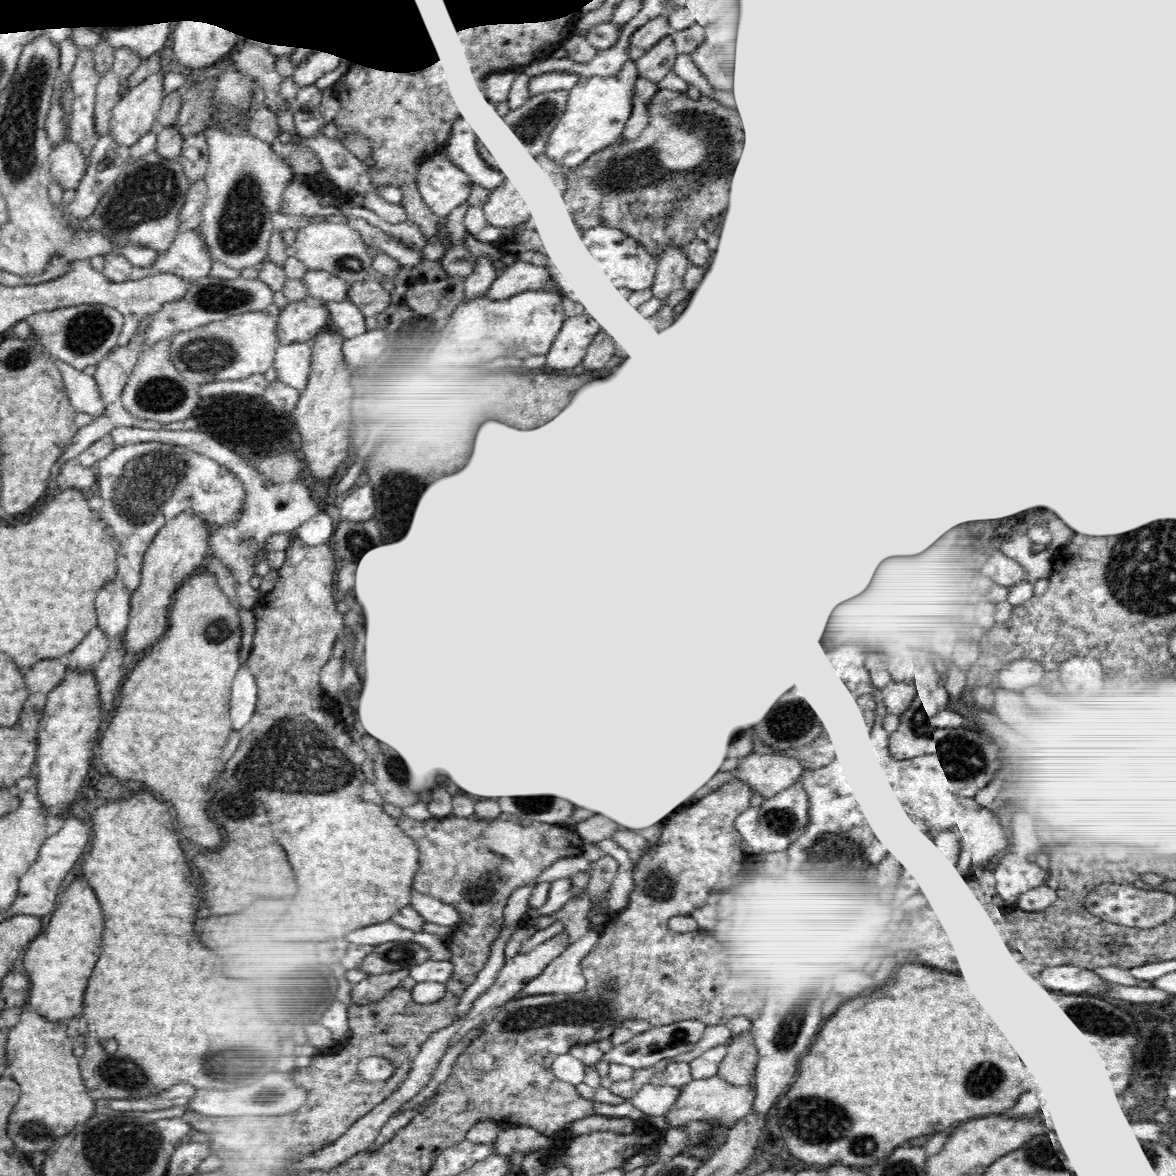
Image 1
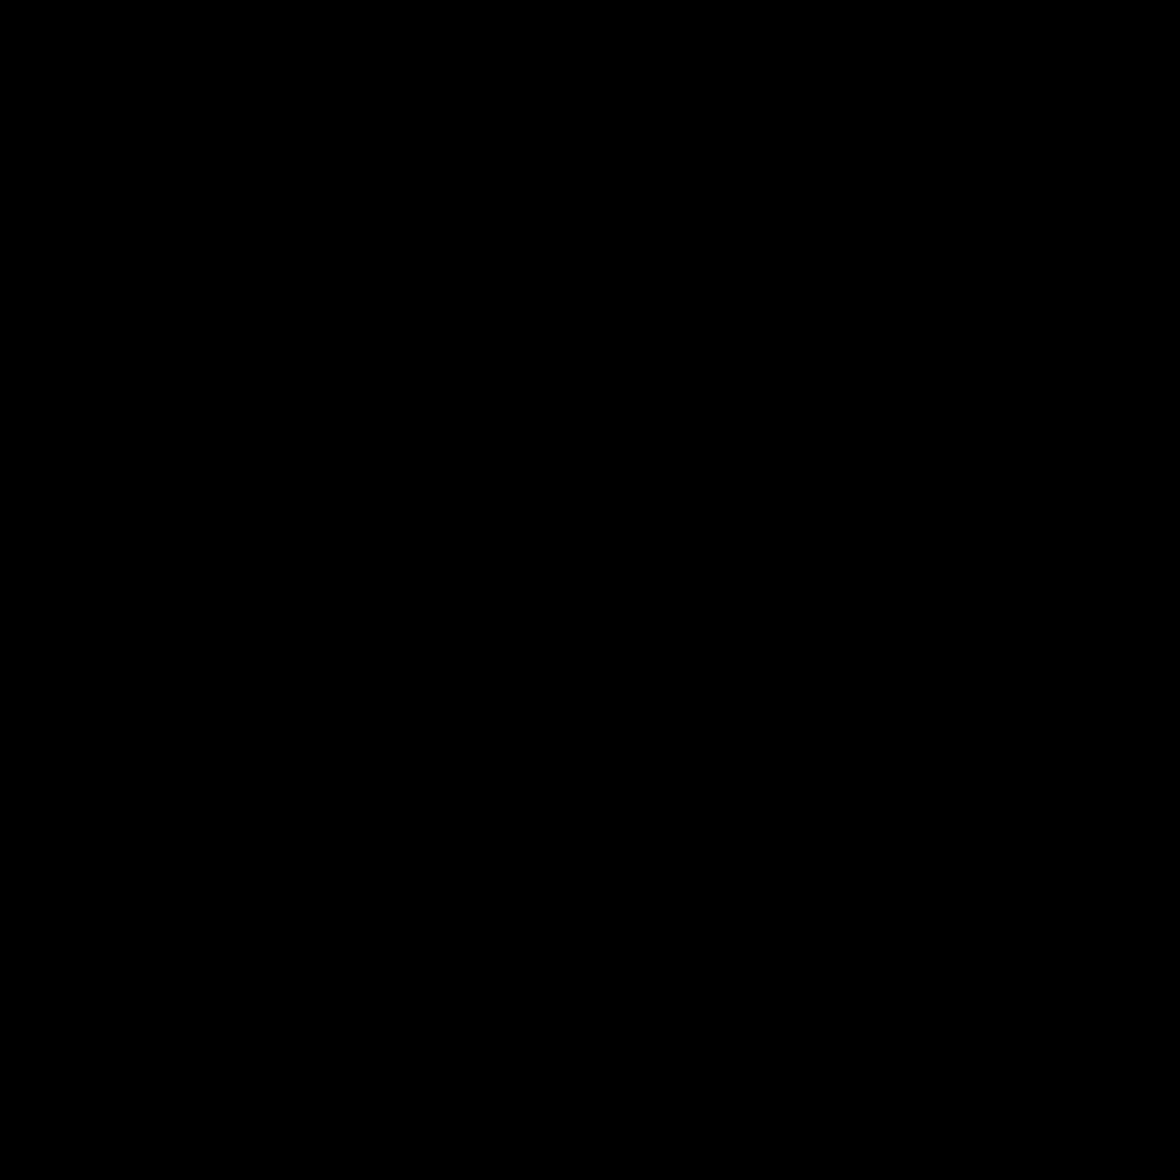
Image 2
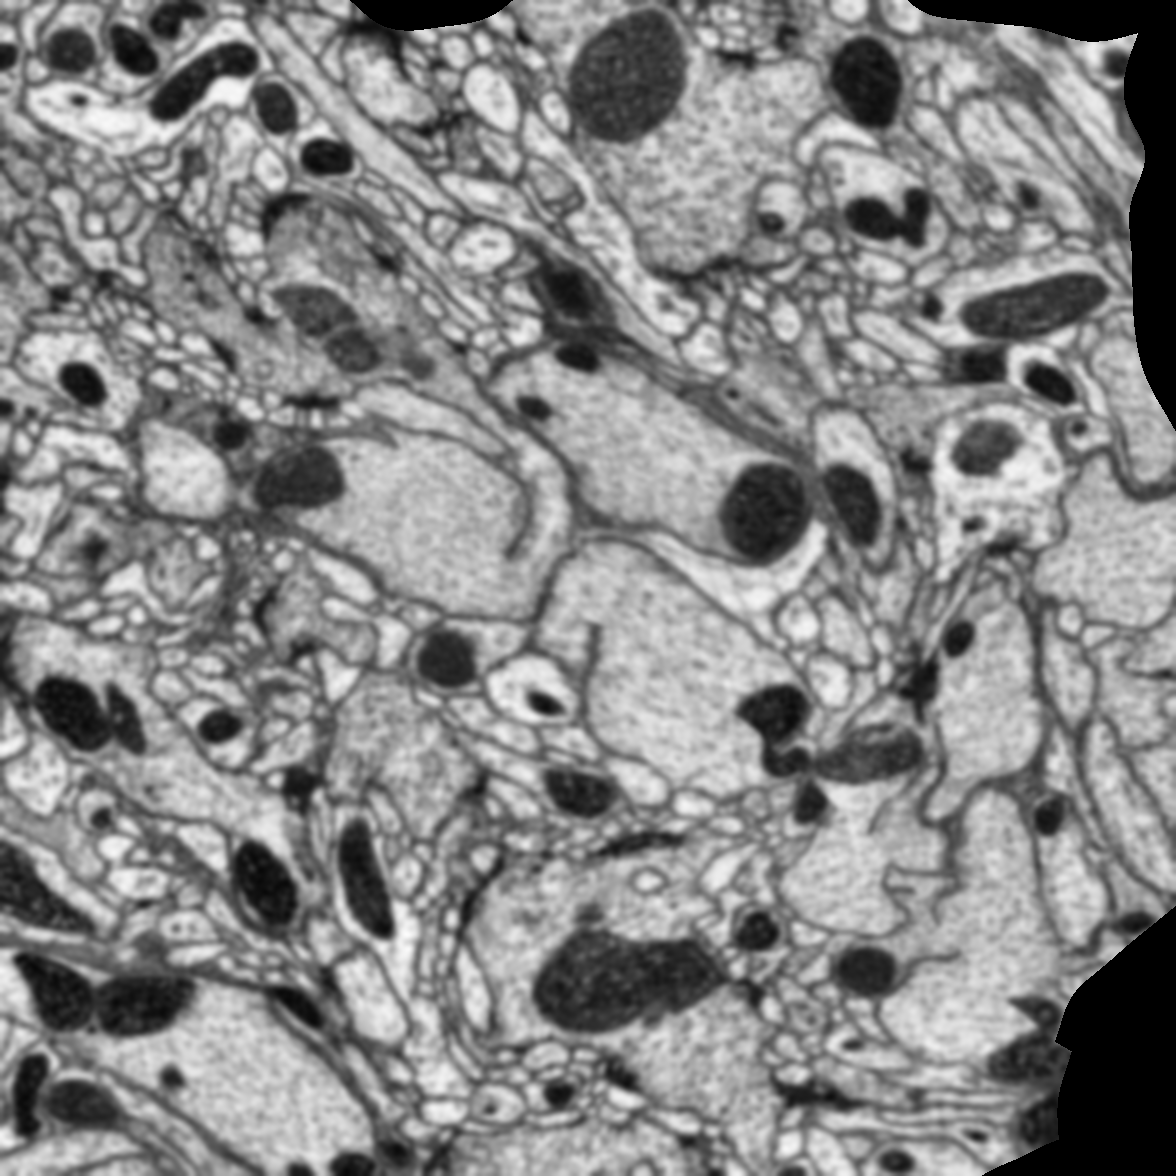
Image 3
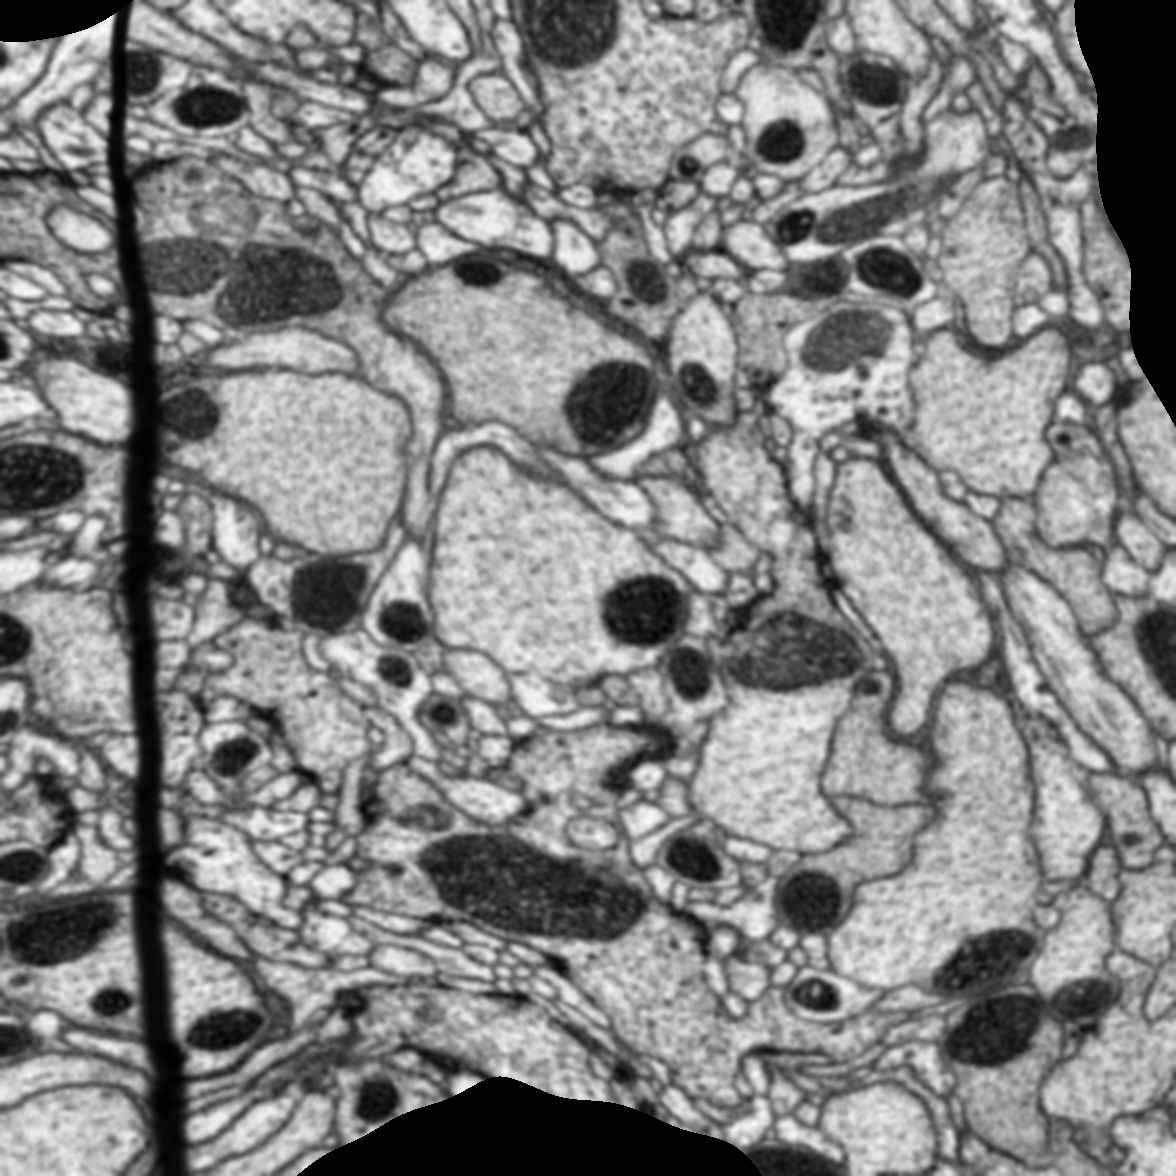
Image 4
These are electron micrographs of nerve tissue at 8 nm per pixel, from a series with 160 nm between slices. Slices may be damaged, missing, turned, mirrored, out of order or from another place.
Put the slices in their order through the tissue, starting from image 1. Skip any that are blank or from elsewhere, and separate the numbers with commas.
1, 4, 3

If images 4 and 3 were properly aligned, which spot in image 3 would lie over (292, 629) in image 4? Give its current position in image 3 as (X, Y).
(406, 675)

